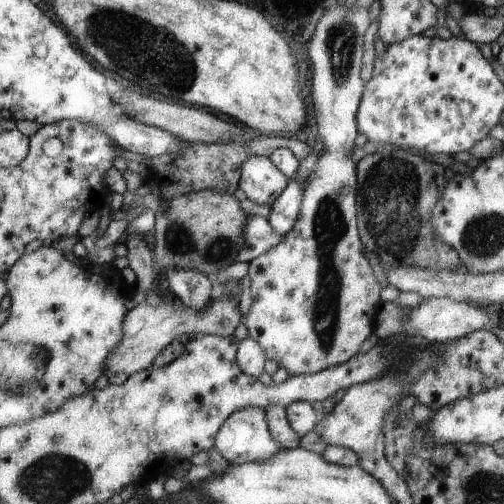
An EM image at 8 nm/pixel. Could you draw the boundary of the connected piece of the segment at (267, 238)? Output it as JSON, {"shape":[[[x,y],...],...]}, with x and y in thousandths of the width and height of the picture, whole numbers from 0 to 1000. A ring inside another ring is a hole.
{"shape":[[[496,429],[484,456],[486,488],[470,504],[466,520],[494,522],[552,486],[562,468],[536,448],[530,433]]]}

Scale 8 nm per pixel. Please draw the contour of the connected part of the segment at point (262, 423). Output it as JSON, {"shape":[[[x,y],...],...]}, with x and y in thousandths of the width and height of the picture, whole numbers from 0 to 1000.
{"shape":[[[484,808],[464,817],[438,845],[429,865],[427,889],[456,923],[520,917],[560,893],[558,883],[536,861],[526,813],[512,808]]]}

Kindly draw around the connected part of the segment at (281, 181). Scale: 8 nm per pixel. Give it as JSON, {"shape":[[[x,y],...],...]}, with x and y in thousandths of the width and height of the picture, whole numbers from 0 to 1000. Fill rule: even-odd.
{"shape":[[[496,308],[480,327],[476,371],[492,397],[508,405],[538,409],[571,369],[567,345],[532,312]]]}

